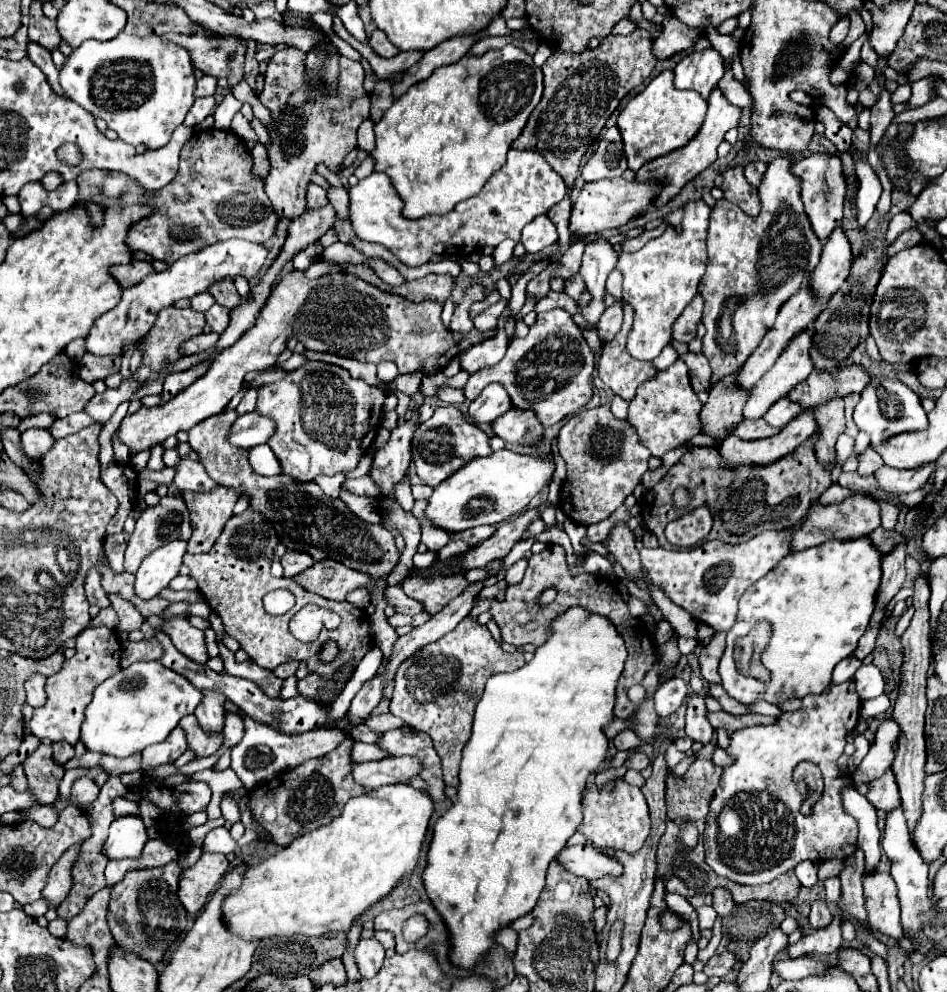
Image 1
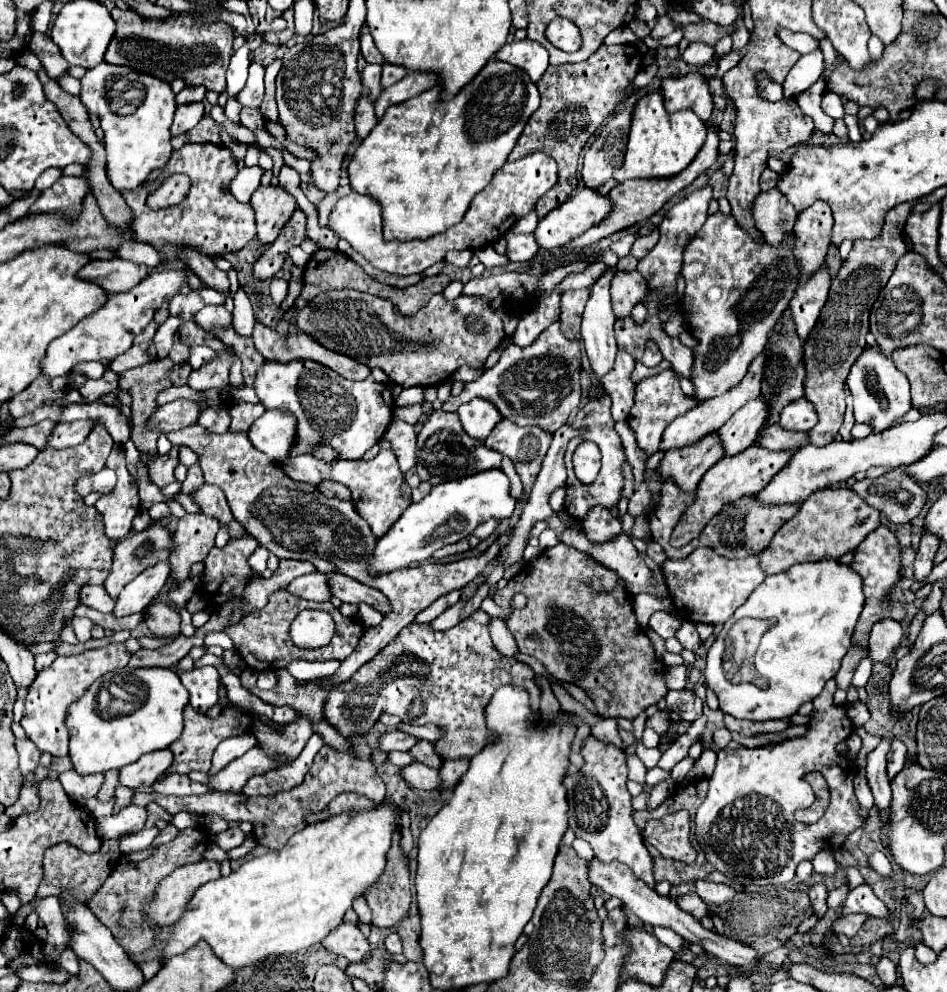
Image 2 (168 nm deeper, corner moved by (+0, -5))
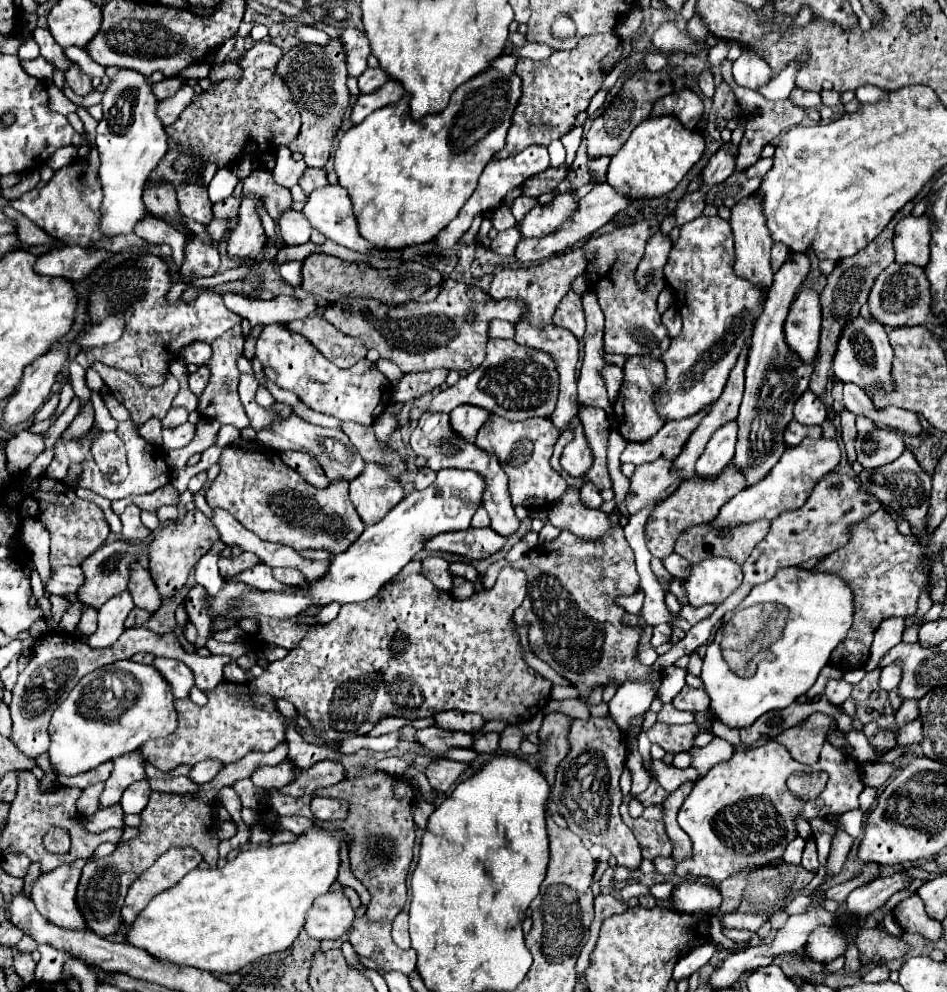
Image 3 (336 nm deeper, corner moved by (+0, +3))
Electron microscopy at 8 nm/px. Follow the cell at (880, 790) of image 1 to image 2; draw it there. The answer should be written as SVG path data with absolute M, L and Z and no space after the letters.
M893 739L891 741L891 751L887 755L887 775L889 781L895 777L895 773L899 773L905 767L907 761L907 747L901 739Z

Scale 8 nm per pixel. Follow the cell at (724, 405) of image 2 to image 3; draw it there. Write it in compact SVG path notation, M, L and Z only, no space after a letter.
M701 411L699 415L693 415L689 419L665 423L651 439L647 439L643 443L627 443L627 447L621 455L621 461L631 461L633 465L643 465L643 463L651 463L661 457L675 459L675 455L679 455L679 451L681 451L683 443L687 441L687 437L691 435L691 431L697 427L703 413L705 411Z

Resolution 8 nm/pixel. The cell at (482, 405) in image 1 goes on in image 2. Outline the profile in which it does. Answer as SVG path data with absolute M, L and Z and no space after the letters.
M473 399L471 403L465 403L457 409L457 415L463 423L463 429L469 437L485 441L491 433L491 429L503 419L499 411L493 407L487 399Z

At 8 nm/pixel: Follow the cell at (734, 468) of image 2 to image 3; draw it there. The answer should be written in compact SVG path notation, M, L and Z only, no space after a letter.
M729 465L719 475L719 479L699 479L699 477L695 477L691 481L683 481L671 497L667 497L665 501L661 501L655 507L655 511L651 513L651 519L647 519L647 547L653 553L653 557L665 559L667 555L671 555L679 533L683 533L683 531L687 531L689 527L695 527L695 525L711 523L711 519L717 517L719 509L731 497L735 497L743 489L743 485L745 485L745 479L743 479L743 475L739 475L739 471L733 465Z

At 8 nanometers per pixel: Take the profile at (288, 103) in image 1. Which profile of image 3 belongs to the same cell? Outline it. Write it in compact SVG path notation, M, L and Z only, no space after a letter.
M247 195L241 203L237 225L227 237L227 255L231 259L257 259L265 247L265 231L255 213L257 203L261 203L257 195Z

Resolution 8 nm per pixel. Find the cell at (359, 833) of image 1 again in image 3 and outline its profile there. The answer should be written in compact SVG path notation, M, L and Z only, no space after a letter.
M309 829L293 843L253 847L223 867L193 869L175 887L155 895L123 937L175 967L235 973L263 955L285 951L297 939L307 909L337 879L341 843L347 843L343 831Z

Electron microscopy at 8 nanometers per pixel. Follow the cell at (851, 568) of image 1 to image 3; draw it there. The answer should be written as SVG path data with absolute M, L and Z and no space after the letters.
M797 567L779 569L773 579L753 587L739 607L743 609L757 603L781 603L789 609L783 637L771 645L775 659L767 665L759 663L759 669L749 679L739 677L729 669L721 655L721 631L716 633L715 641L707 647L703 657L701 681L705 693L711 699L709 711L713 711L713 715L731 729L749 727L763 713L789 707L799 695L805 695L817 681L819 671L827 665L831 651L847 635L853 617L853 593L837 575L821 575Z

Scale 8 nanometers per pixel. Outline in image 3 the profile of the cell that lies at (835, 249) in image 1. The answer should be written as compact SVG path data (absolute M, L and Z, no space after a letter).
M803 289L799 293L799 297L789 307L783 331L789 347L799 355L799 359L813 363L819 351L821 331L821 305L817 291Z

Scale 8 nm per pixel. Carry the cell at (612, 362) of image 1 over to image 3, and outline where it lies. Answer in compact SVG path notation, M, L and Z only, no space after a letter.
M491 339L487 343L485 361L459 383L447 387L431 399L427 411L449 413L457 405L477 405L489 413L501 415L511 421L525 421L531 417L549 417L557 403L557 371L555 361L535 349L517 345L513 339Z

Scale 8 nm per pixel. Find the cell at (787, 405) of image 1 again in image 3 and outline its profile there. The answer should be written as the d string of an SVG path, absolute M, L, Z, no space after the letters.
M807 389L795 403L795 421L803 425L821 425L825 419L827 419L825 403L813 391Z

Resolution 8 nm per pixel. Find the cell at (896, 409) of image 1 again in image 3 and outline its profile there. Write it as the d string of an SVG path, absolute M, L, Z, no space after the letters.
M855 317L849 325L843 327L843 335L839 337L839 349L835 351L833 359L833 373L839 381L857 383L861 389L875 385L881 381L885 385L885 391L893 389L891 381L891 361L893 361L893 349L887 339L887 329L875 319L875 317Z

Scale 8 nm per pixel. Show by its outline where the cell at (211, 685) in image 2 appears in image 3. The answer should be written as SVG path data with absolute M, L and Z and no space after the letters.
M155 657L153 667L165 675L163 679L171 683L171 691L175 691L175 697L189 697L189 689L195 685L195 679L193 671L185 663L179 663L175 659Z

